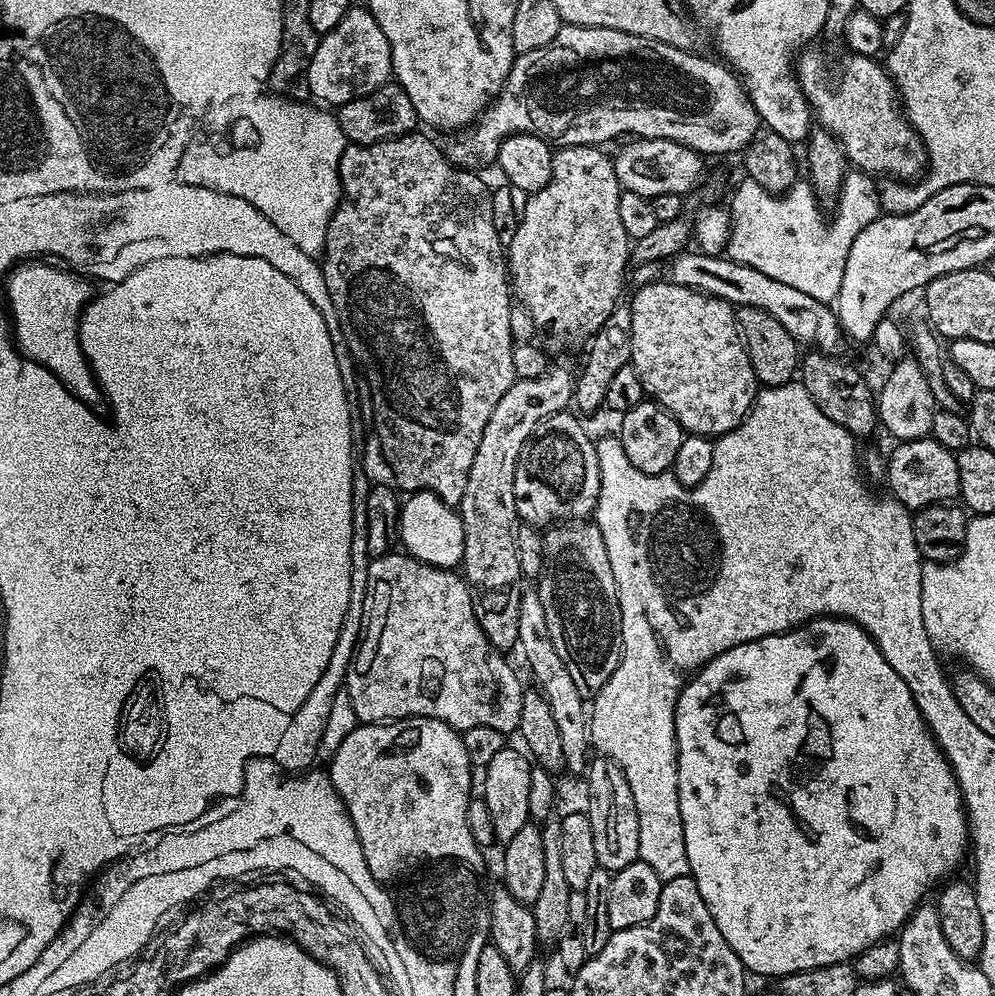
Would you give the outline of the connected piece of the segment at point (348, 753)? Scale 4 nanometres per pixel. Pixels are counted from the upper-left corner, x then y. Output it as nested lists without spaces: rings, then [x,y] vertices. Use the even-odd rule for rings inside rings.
[[[407,716],[383,724],[360,722],[346,734],[329,764],[332,765],[328,768],[327,779],[340,798],[343,811],[350,816],[366,865],[376,880],[380,876],[392,876],[392,872],[400,872],[400,868],[408,868],[408,864],[420,860],[420,856],[464,856],[464,860],[472,860],[477,870],[484,868],[485,853],[478,842],[474,842],[474,834],[470,834],[466,822],[468,803],[474,799],[474,767],[457,729],[425,716]]]

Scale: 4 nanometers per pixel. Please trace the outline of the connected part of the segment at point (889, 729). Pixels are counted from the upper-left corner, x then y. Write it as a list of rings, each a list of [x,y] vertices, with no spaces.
[[[819,616],[817,620],[810,620],[799,628],[792,628],[789,632],[779,632],[761,640],[739,644],[715,656],[685,683],[680,692],[676,703],[676,761],[678,762],[678,806],[682,810],[682,834],[686,838],[688,871],[693,882],[698,886],[698,894],[702,894],[702,902],[706,902],[706,910],[710,910],[710,918],[714,918],[714,926],[722,930],[722,938],[730,942],[730,950],[738,954],[738,958],[749,973],[757,972],[760,976],[779,978],[786,974],[794,974],[798,970],[814,970],[818,966],[855,961],[856,957],[862,955],[870,946],[874,946],[880,940],[895,937],[912,916],[912,911],[919,908],[927,897],[924,895],[927,894],[928,888],[935,889],[941,881],[951,877],[953,875],[951,872],[963,862],[964,856],[966,860],[966,853],[970,848],[968,814],[964,810],[964,799],[960,793],[956,775],[944,756],[944,751],[933,738],[932,731],[926,726],[914,702],[914,694],[910,694],[908,683],[900,677],[898,670],[894,670],[894,666],[890,666],[890,662],[886,662],[886,658],[882,658],[880,647],[870,638],[868,631],[852,620],[841,620],[835,616]]]

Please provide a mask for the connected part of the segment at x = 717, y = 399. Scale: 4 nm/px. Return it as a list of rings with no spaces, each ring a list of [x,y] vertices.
[[[671,282],[642,285],[630,298],[630,305],[633,314],[631,364],[638,370],[638,378],[642,378],[645,397],[662,405],[685,433],[693,436],[715,438],[737,428],[755,404],[758,391],[748,349],[740,335],[737,309],[717,296],[707,296]]]

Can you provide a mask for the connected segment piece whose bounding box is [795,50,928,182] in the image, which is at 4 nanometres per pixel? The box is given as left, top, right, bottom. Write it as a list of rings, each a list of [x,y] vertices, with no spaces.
[[[812,51],[800,53],[795,66],[796,81],[800,83],[800,88],[808,99],[808,107],[812,109],[819,127],[829,132],[844,147],[847,163],[853,169],[876,178],[880,178],[883,172],[885,177],[901,182],[912,182],[923,177],[928,167],[928,151],[924,149],[922,138],[912,129],[912,123],[902,111],[900,93],[896,90],[896,83],[888,75],[887,67],[871,56],[848,54],[837,68],[831,68],[822,53]]]

